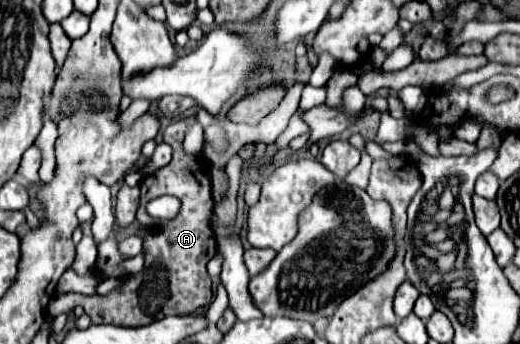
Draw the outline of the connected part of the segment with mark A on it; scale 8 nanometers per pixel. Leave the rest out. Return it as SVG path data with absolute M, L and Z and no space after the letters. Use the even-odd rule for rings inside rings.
M186 116L178 122L172 122L162 130L162 140L172 146L172 162L162 170L156 170L152 176L142 178L140 182L140 208L136 220L154 228L154 236L144 236L144 268L138 274L122 278L122 286L112 290L106 296L82 296L82 294L56 294L48 312L52 316L72 312L74 306L84 306L86 314L96 324L114 324L114 326L148 326L154 320L162 320L164 316L180 316L194 314L210 304L210 276L206 272L208 260L216 254L216 238L210 226L210 214L214 208L214 198L210 194L210 174L208 166L202 158L188 156L184 152L184 134L196 122L196 116ZM172 192L172 196L182 200L180 214L170 222L154 222L146 216L146 202L154 196L164 196Z

